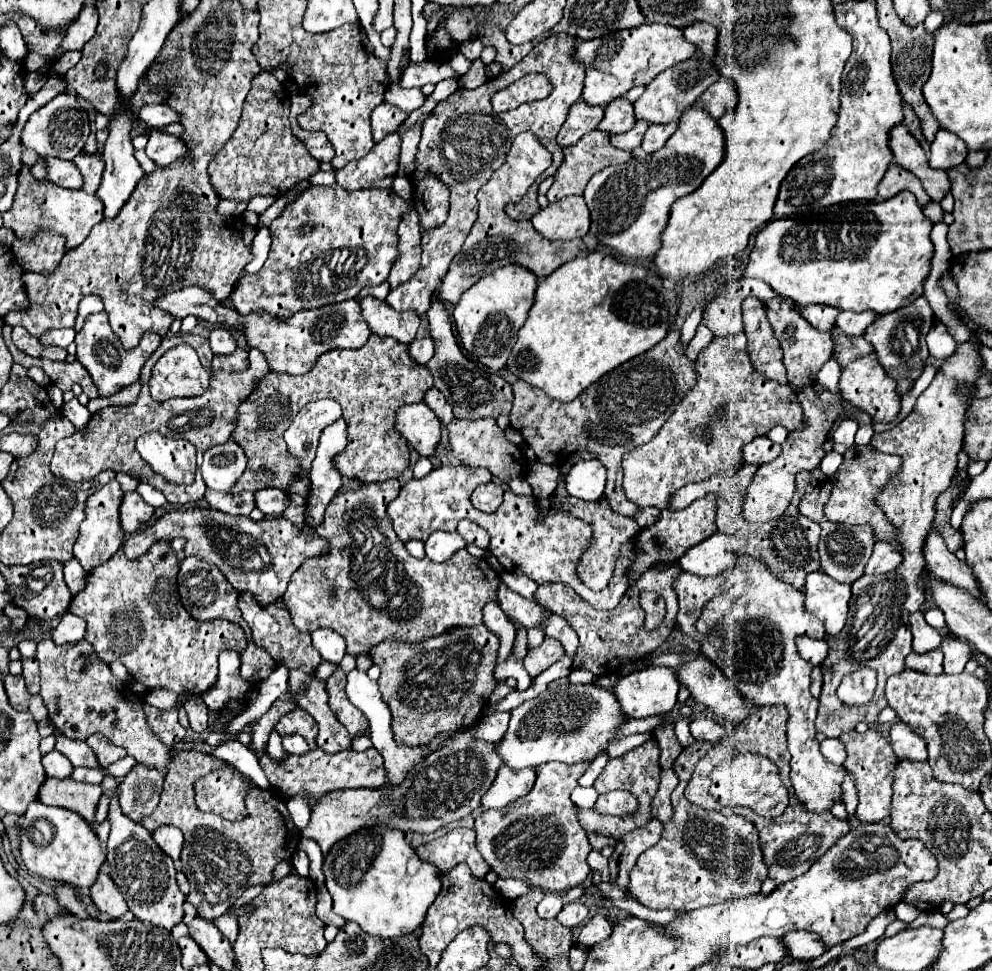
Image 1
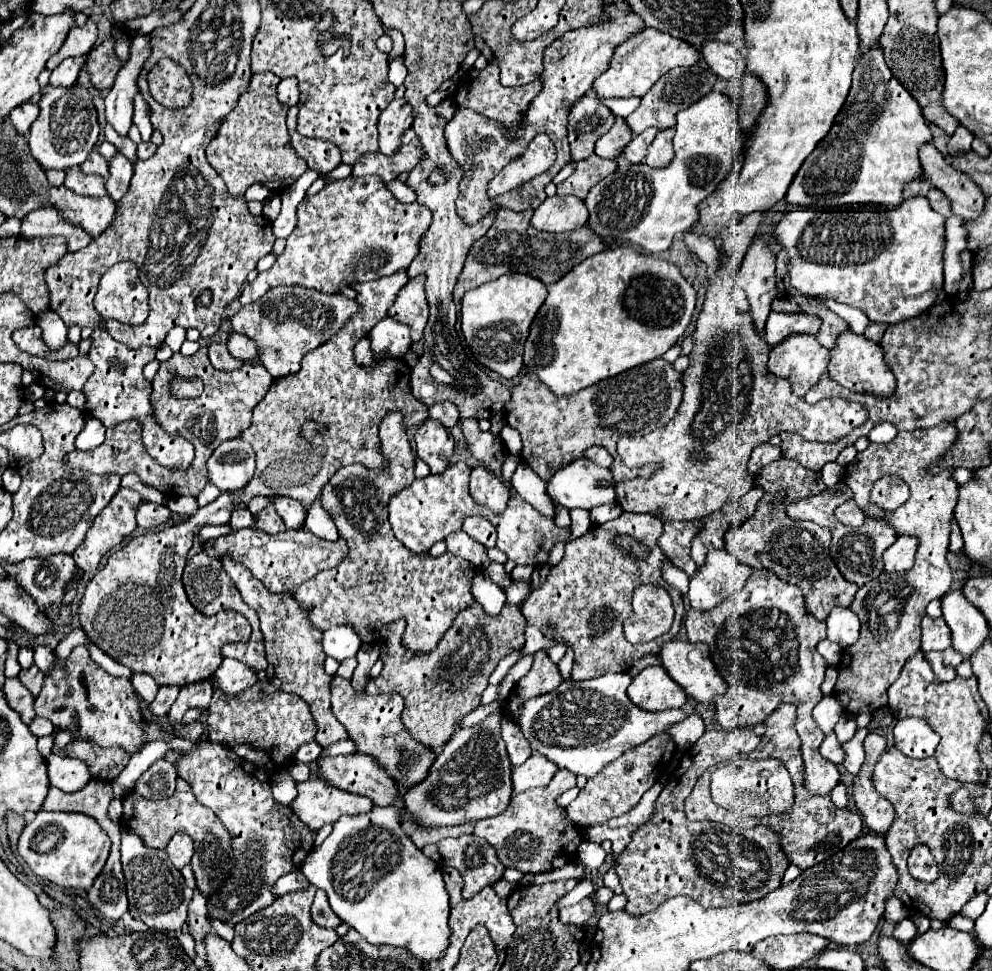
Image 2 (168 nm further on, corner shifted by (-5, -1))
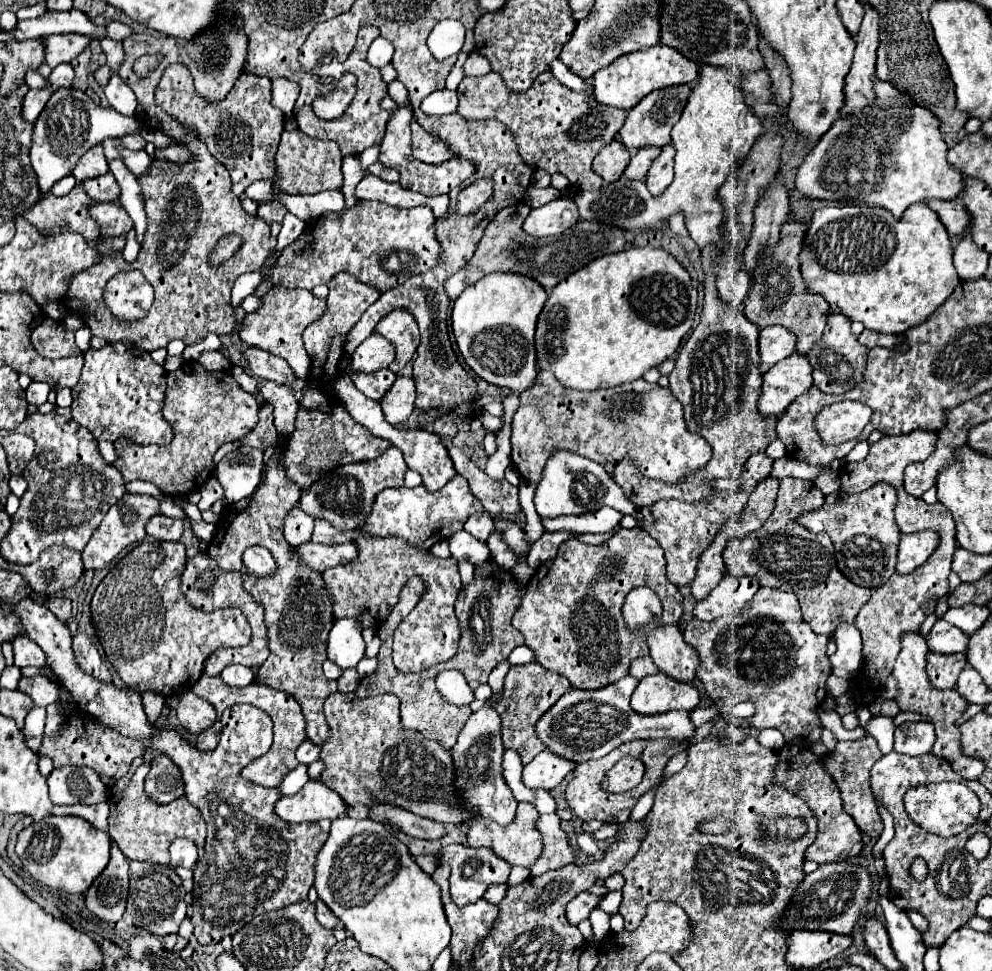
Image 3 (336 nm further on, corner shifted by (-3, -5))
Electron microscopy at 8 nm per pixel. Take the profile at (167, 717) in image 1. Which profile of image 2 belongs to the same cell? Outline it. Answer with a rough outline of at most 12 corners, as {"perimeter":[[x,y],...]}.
{"perimeter":[[211,682],[183,686],[167,720],[179,724],[189,708],[207,710]]}

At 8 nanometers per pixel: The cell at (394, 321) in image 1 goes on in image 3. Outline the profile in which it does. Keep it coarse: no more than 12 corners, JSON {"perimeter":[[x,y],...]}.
{"perimeter":[[371,334],[351,354],[355,372],[387,368],[395,348]]}

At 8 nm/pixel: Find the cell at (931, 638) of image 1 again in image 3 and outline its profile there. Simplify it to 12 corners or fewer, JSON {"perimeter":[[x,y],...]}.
{"perimeter":[[937,620],[929,638],[929,650],[959,654],[969,638],[945,620]]}

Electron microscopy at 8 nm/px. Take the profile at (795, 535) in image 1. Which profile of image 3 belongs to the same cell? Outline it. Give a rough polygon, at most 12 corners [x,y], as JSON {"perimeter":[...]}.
{"perimeter":[[783,478],[761,530],[731,540],[727,572],[803,592],[803,620],[829,636],[871,590],[835,566],[833,542],[795,524],[825,496]]}

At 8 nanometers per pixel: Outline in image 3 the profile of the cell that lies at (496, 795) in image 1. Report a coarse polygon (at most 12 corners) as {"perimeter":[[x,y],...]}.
{"perimeter":[[539,752],[523,770],[529,788],[553,790],[577,764]]}

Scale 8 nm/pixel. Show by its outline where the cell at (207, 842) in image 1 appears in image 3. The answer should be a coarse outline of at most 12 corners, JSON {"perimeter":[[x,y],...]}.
{"perimeter":[[143,766],[109,798],[109,836],[129,860],[168,866],[175,838],[203,848],[185,796],[153,802]]}

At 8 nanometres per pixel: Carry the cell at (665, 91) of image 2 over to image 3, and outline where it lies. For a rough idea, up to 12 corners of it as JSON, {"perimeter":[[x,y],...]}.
{"perimeter":[[691,86],[645,96],[619,130],[629,150],[667,146]]}

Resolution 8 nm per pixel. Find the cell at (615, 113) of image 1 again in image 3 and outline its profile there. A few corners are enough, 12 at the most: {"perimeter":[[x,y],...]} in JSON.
{"perimeter":[[615,140],[595,156],[593,170],[609,184],[631,158]]}

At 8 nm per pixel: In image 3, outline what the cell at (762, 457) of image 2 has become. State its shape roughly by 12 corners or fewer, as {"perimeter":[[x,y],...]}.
{"perimeter":[[755,454],[699,502],[659,500],[641,510],[665,550],[669,582],[693,582],[701,552],[725,518],[739,524],[773,460]]}

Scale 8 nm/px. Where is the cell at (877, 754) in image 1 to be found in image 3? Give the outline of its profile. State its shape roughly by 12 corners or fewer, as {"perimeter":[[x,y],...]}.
{"perimeter":[[875,738],[837,742],[823,768],[861,832],[879,838],[871,792]]}

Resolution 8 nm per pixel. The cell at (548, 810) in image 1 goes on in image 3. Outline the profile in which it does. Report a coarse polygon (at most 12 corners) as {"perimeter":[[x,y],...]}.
{"perimeter":[[521,802],[511,824],[479,818],[471,848],[487,846],[511,866],[531,868],[543,840],[539,812]]}

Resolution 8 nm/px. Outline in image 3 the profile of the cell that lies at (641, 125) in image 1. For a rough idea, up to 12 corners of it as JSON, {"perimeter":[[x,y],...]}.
{"perimeter":[[655,146],[635,152],[625,176],[643,180],[661,150]]}

